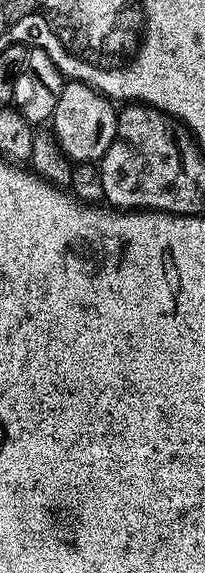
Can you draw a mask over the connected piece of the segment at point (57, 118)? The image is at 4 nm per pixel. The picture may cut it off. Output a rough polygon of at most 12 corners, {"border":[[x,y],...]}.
{"border":[[82,81],[63,84],[52,132],[71,162],[112,147],[115,102]]}

